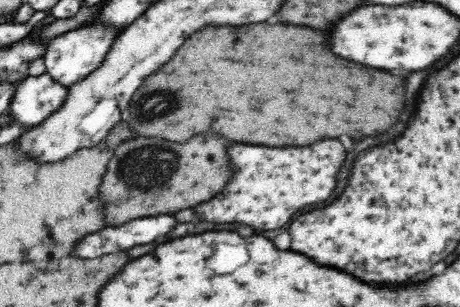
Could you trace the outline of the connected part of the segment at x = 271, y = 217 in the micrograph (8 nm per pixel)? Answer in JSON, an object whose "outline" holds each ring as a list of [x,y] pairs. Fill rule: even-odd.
{"outline":[[[337,139],[319,141],[309,147],[279,149],[235,143],[229,153],[235,163],[235,177],[229,181],[223,193],[199,205],[197,211],[209,221],[235,221],[267,231],[287,225],[291,221],[291,215],[305,205],[327,201],[335,191],[339,171],[347,159],[347,151]]]}

